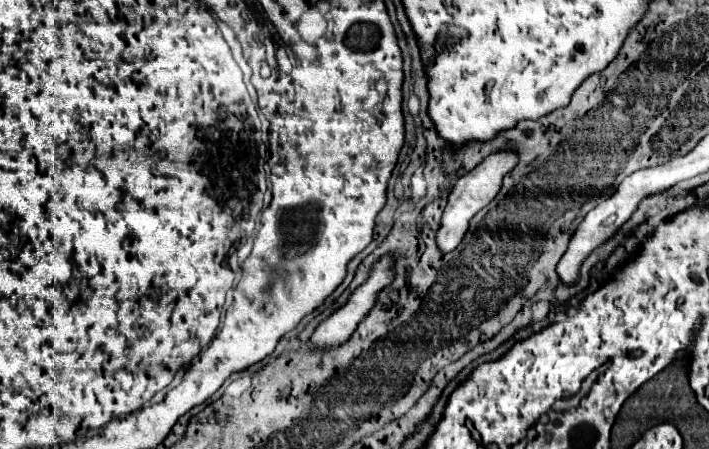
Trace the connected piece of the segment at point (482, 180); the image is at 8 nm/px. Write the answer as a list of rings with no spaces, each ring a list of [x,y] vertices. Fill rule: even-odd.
[[[495,153],[495,155],[487,157],[481,165],[477,165],[469,175],[461,177],[461,179],[455,183],[455,187],[453,187],[453,191],[451,191],[451,195],[449,195],[449,203],[447,203],[447,207],[445,207],[443,219],[441,219],[441,229],[437,231],[437,245],[439,245],[439,249],[441,249],[443,253],[453,251],[453,249],[461,243],[463,235],[467,233],[467,227],[469,227],[471,217],[473,217],[479,209],[483,209],[483,207],[499,193],[499,189],[501,189],[501,177],[503,177],[507,171],[511,171],[515,163],[517,163],[517,157],[515,157],[513,153]]]

